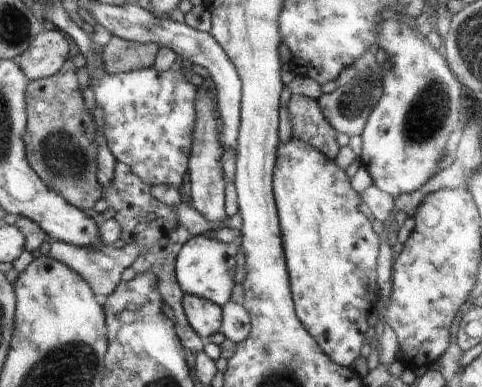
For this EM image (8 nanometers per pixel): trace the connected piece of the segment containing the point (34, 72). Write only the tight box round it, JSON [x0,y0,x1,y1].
[19,29,70,81]

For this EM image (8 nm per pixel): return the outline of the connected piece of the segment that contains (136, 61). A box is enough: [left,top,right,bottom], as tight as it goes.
[104,35,162,74]

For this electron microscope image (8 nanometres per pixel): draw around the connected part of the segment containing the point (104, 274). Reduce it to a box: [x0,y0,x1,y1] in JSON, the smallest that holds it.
[50,241,144,296]

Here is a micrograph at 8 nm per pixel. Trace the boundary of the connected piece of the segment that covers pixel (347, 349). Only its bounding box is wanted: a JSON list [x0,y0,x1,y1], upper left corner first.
[274,137,378,367]

